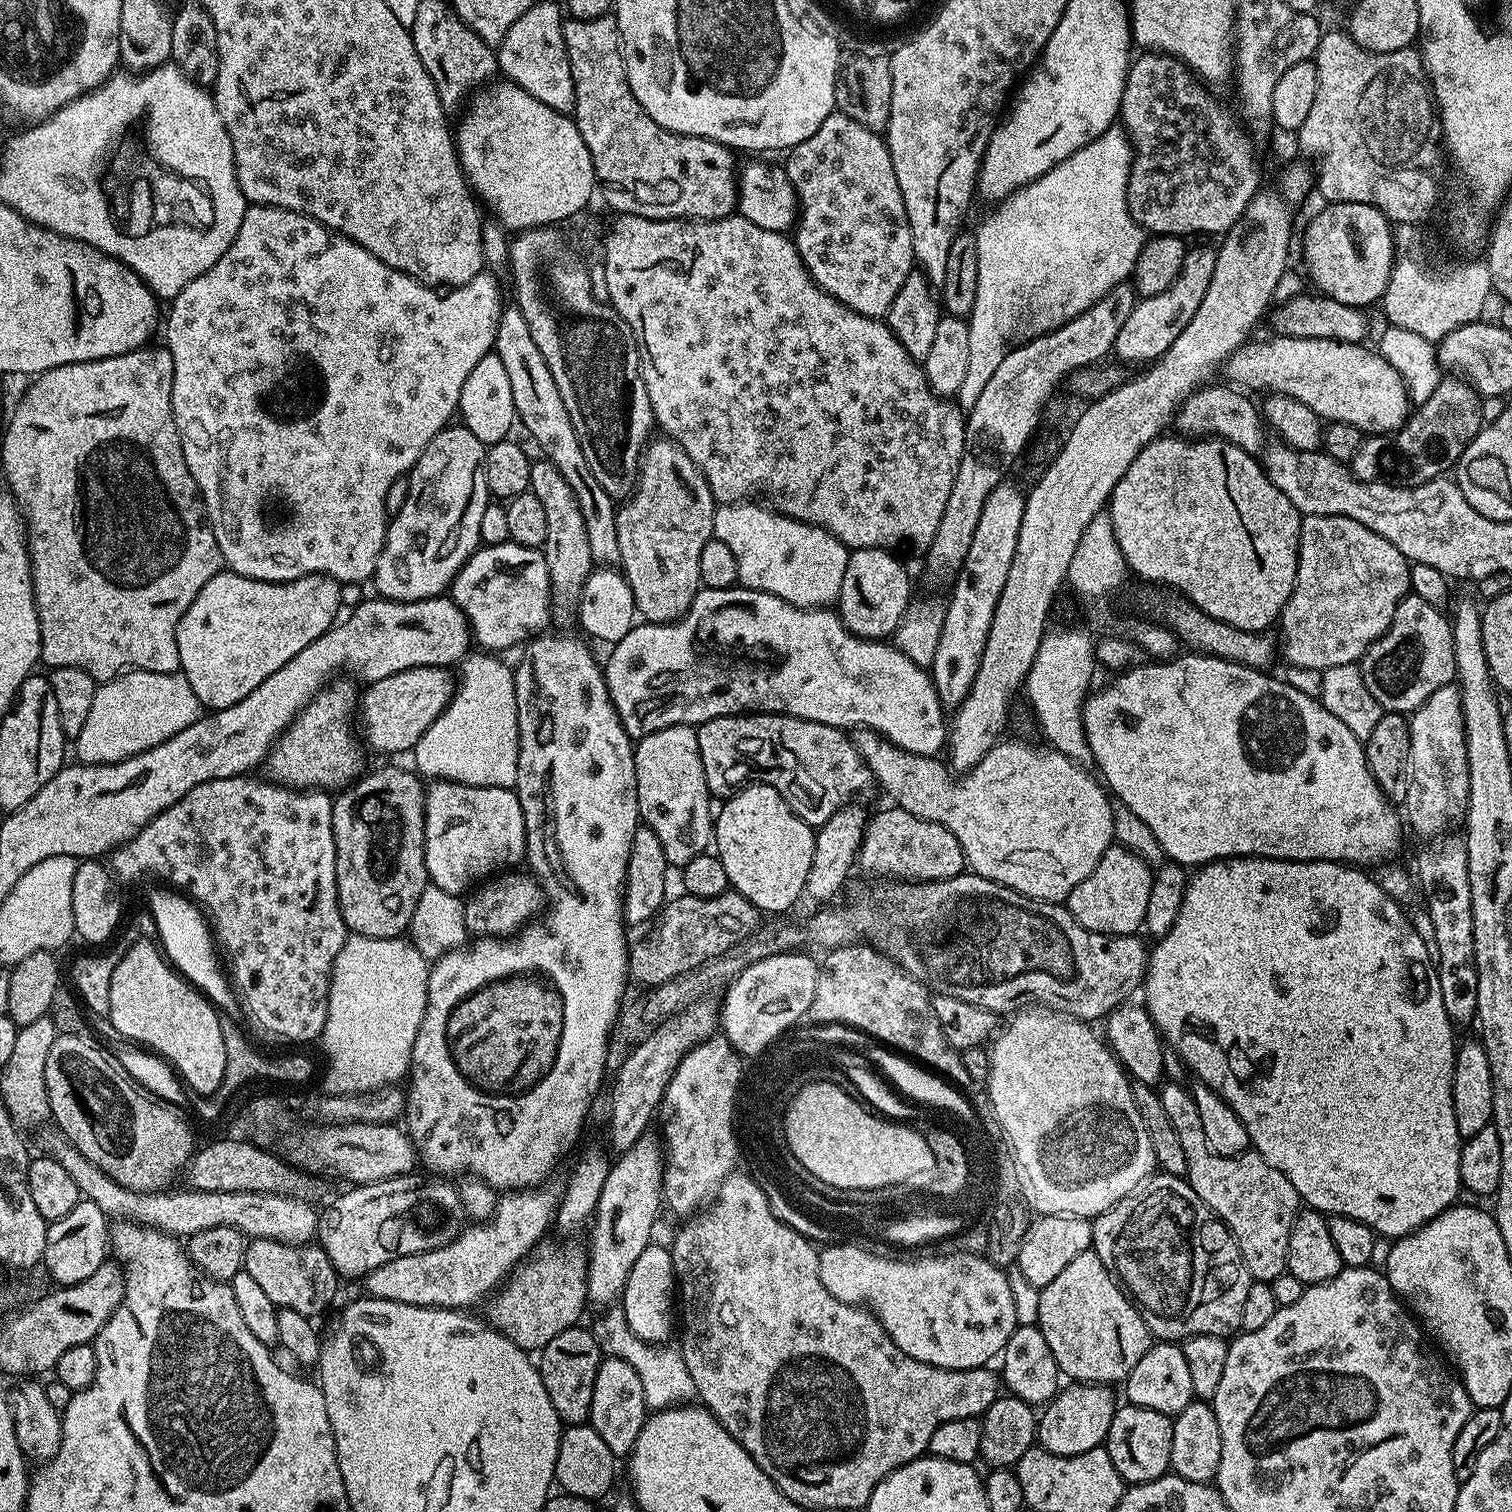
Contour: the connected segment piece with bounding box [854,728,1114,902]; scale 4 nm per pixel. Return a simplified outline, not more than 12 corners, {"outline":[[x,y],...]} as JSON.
{"outline":[[868,728],[889,801],[975,875],[1067,901],[1113,801],[1061,752],[997,742],[955,776]]}

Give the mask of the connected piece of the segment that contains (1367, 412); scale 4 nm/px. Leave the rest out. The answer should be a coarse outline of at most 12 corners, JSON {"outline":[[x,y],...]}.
{"outline":[[1279,334],[1228,357],[1233,385],[1321,421],[1396,434],[1407,387],[1364,344]]}

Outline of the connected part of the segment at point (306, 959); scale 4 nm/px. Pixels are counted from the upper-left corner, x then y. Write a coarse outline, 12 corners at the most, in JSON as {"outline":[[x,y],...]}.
{"outline":[[194,786],[110,856],[202,909],[243,1011],[328,1017],[333,797]]}

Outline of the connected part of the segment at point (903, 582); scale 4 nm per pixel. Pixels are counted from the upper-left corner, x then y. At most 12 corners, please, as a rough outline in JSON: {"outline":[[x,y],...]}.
{"outline":[[887,548],[846,562],[838,615],[864,640],[891,637],[913,599]]}

